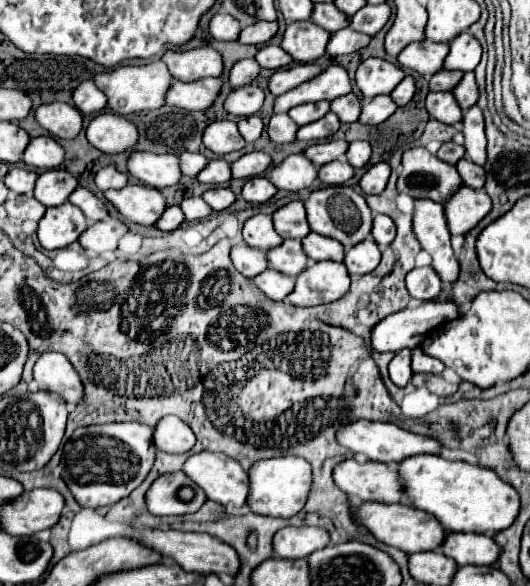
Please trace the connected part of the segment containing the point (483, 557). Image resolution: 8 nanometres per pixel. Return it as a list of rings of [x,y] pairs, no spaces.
[[[445,532],[441,552],[453,558],[459,566],[467,566],[467,564],[489,566],[497,560],[499,546],[489,534]]]

